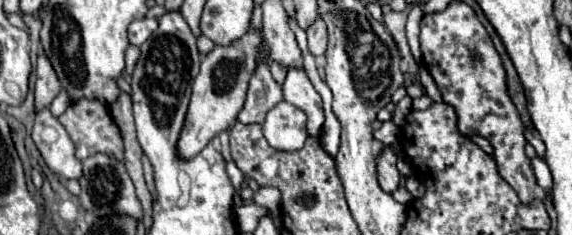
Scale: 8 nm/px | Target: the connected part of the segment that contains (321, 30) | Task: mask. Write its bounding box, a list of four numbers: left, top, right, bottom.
[307,18,327,56]

